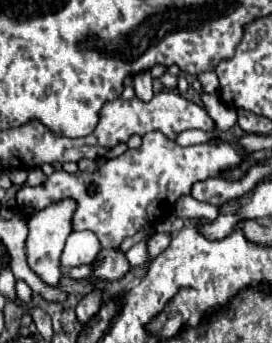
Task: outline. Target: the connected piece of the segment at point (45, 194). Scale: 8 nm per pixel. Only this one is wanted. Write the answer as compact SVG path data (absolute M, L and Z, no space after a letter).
M151 132L151 134L145 134L143 136L143 142L139 148L135 150L127 150L123 152L121 156L117 158L111 158L107 160L99 170L95 172L81 172L81 174L67 174L63 170L57 170L55 174L51 174L47 178L45 184L41 186L23 186L17 194L17 204L19 208L33 216L35 210L41 210L45 206L49 206L51 202L55 200L61 200L61 198L75 198L77 200L77 210L73 214L73 230L91 230L97 234L99 242L101 242L101 264L95 268L93 272L93 280L117 280L121 278L123 274L129 272L129 262L125 258L123 252L117 252L117 246L127 238L127 236L133 236L141 226L145 226L147 222L155 222L159 218L163 218L165 214L173 212L173 204L183 196L183 194L189 194L191 192L191 186L199 180L207 180L211 176L219 176L223 170L227 168L235 168L243 162L243 156L233 150L227 142L225 144L219 144L219 146L213 146L213 144L195 144L195 146L179 146L177 142L173 140L167 140L161 132Z

